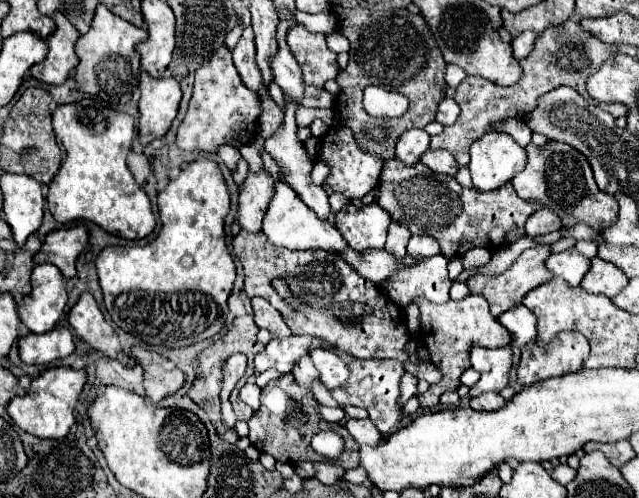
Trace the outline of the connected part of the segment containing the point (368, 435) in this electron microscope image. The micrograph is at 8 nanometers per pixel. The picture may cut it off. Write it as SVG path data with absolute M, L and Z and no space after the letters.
M365 418L365 420L347 420L345 428L357 440L357 444L377 446L383 440L383 436L375 430L375 424L369 418Z

